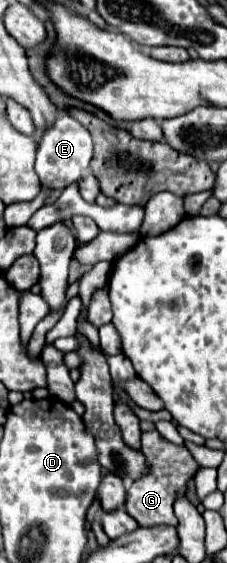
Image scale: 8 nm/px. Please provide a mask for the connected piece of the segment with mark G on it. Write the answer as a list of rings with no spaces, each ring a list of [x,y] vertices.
[[[156,431],[142,433],[142,451],[146,461],[152,465],[150,473],[140,481],[134,481],[128,489],[128,513],[142,525],[142,527],[156,527],[156,525],[178,525],[178,519],[172,511],[172,503],[176,497],[186,494],[187,480],[192,479],[200,468],[190,455],[186,447],[176,447],[162,439]]]

